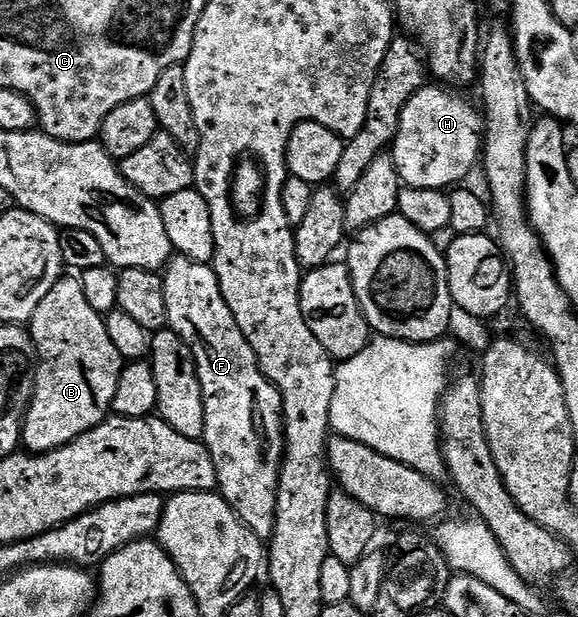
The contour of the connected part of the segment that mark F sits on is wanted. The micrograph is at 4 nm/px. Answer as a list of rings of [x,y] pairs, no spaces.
[[[177,255],[164,270],[163,280],[169,312],[168,328],[184,337],[197,364],[197,374],[205,400],[203,440],[217,468],[219,492],[249,530],[262,539],[272,538],[277,523],[277,484],[285,455],[285,419],[281,393],[258,367],[255,351],[247,343],[245,333],[239,327],[231,307],[227,307],[223,299],[219,279],[212,264]]]

